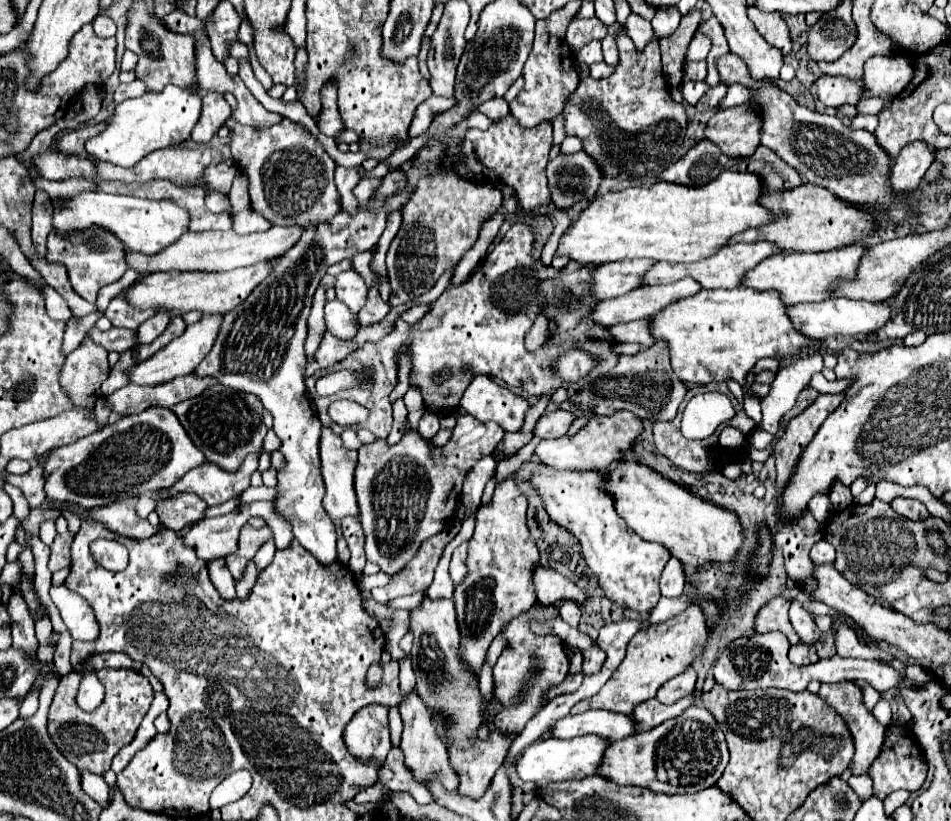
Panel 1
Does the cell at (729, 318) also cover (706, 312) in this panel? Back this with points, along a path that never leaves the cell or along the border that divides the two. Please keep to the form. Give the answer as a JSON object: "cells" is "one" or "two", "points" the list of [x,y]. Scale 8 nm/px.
{"cells":"one","points":[[727,317]]}

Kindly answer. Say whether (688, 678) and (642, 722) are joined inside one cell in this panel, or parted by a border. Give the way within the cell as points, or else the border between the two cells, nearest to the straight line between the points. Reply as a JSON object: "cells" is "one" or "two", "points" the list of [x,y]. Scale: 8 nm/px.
{"cells":"two","points":[[655,697],[659,702],[662,702],[666,705],[671,705],[675,704],[675,702],[682,701],[683,698],[690,697],[690,695],[694,693]]}

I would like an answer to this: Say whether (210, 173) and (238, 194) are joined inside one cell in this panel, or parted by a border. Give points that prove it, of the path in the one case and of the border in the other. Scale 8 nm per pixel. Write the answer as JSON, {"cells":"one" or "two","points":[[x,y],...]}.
{"cells":"two","points":[[228,194],[231,191],[232,183],[235,179],[238,169]]}

